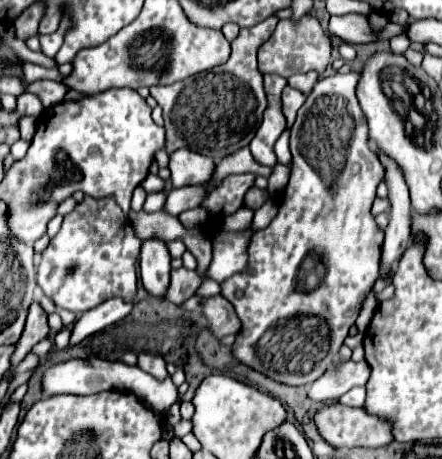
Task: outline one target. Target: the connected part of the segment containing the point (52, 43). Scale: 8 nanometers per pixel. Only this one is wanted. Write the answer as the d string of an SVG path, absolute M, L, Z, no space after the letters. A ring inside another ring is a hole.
M63 17L63 21L59 23L59 29L51 35L41 35L41 51L47 55L47 57L55 57L55 53L61 49L63 45L63 35L67 33L67 29L71 27L71 19L69 17Z

